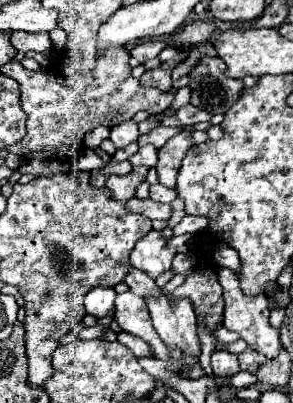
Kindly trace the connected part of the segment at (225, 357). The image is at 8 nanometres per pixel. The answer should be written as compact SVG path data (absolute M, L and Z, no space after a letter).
M216 350L212 354L212 370L214 370L216 376L234 376L236 372L240 372L238 356L230 354L230 352Z

